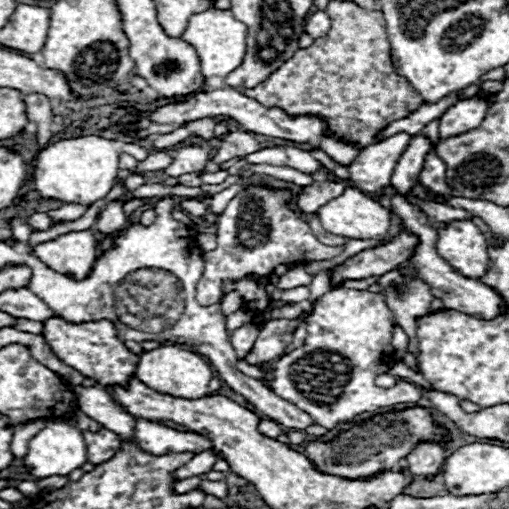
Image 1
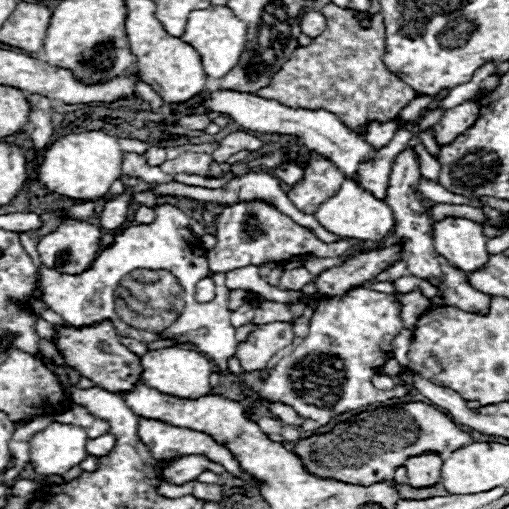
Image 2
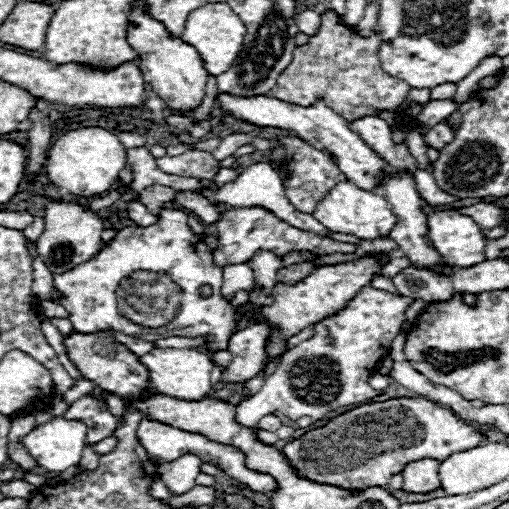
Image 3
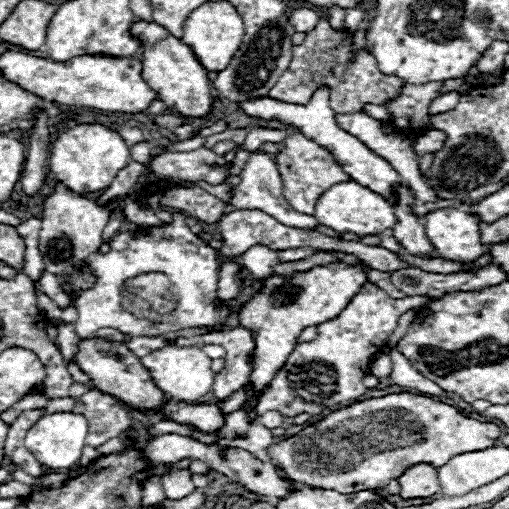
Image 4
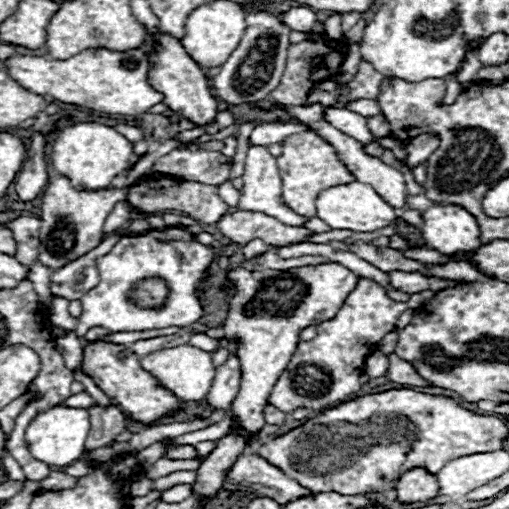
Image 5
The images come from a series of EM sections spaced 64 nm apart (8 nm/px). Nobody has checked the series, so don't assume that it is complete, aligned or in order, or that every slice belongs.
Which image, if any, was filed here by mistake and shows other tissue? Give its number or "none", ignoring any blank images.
none

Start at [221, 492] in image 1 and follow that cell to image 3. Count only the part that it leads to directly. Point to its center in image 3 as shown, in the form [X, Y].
[200, 496]

